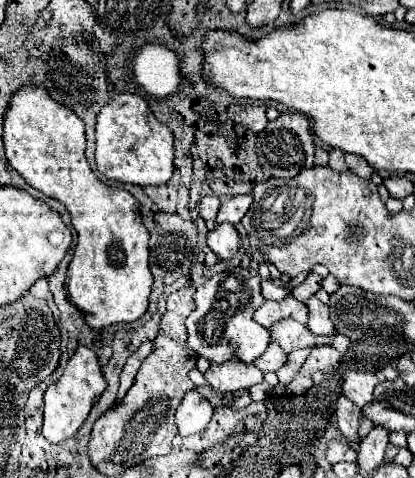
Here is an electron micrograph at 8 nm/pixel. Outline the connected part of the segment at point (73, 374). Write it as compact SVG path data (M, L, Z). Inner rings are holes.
M79 346L75 350L75 354L69 358L63 376L55 384L51 384L45 392L43 436L53 444L59 444L67 438L73 438L79 432L79 428L83 426L83 422L87 420L89 410L99 400L99 396L103 394L105 388L107 388L107 382L101 374L101 366L97 362L95 352L89 350L87 346Z

